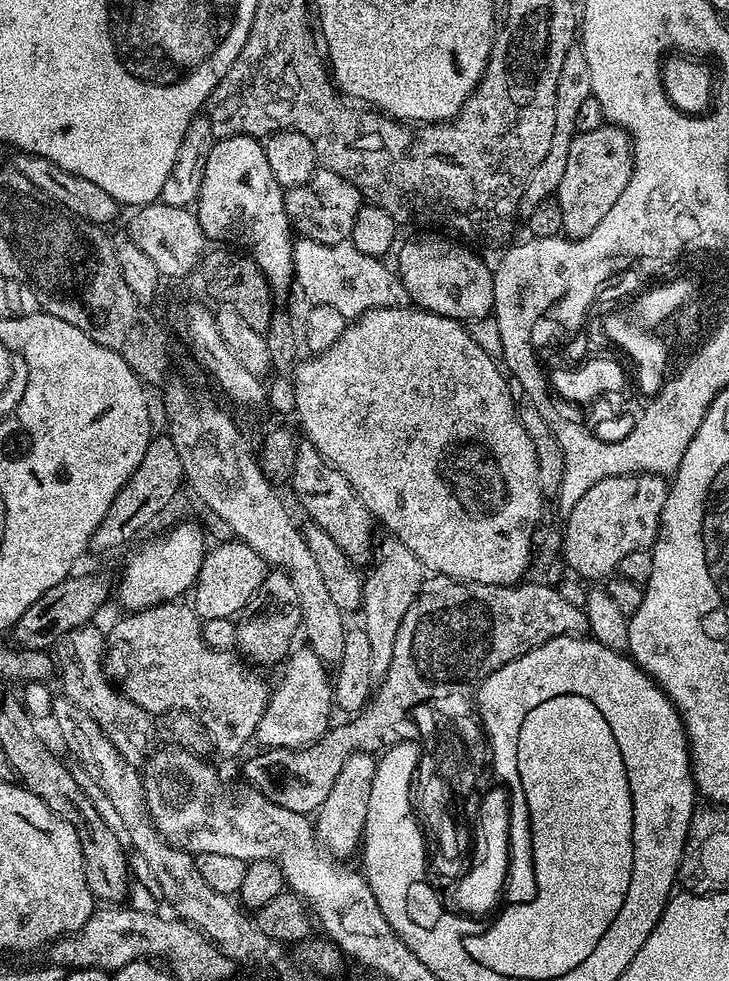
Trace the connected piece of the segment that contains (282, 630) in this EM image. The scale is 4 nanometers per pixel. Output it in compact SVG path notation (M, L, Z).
M272 570L265 575L262 586L254 593L238 620L238 648L245 657L283 661L289 655L292 639L302 628L300 601L293 584L294 579L284 570Z

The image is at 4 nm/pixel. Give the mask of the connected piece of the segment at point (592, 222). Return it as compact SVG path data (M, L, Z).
M608 125L577 133L571 142L566 169L555 193L561 210L562 230L568 235L572 228L588 228L592 232L606 216L610 207L621 201L632 176L632 150L621 138L622 131Z

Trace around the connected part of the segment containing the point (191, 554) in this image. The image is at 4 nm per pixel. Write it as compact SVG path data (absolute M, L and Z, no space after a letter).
M176 524L165 536L156 536L134 549L120 576L120 600L125 609L139 610L153 604L179 601L183 597L180 595L195 585L205 551L204 532L196 524Z

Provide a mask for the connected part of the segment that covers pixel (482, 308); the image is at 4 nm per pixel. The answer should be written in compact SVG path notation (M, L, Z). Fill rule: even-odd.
M416 241L415 246L408 248L398 248L398 255L395 267L398 269L398 275L401 284L409 301L413 300L417 309L425 312L433 312L449 320L458 320L461 322L471 322L491 317L493 315L494 286L488 279L488 272L480 269L480 264L472 261L472 256L466 256L463 250L449 252L445 249L427 250L426 245L421 241Z

